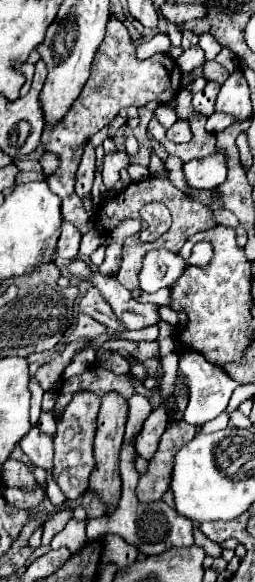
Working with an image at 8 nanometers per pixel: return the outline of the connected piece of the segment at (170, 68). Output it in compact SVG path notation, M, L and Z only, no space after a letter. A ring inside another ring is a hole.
M110 17L108 27L106 27L106 37L94 57L92 73L82 89L82 95L76 99L76 103L72 105L72 109L68 111L68 115L64 117L64 121L60 125L46 127L42 133L44 151L50 151L50 153L58 155L58 159L60 159L58 169L52 175L48 175L46 183L52 189L52 193L62 199L64 221L74 223L74 227L80 233L88 233L94 225L90 213L86 213L82 207L82 199L74 191L76 169L78 169L78 161L82 157L84 143L96 131L106 127L118 115L120 109L126 109L130 105L144 107L148 101L168 103L170 99L174 99L178 95L180 79L182 79L182 73L180 73L176 61L172 61L164 53L156 53L144 61L136 59L136 47L132 43L126 27L118 19Z

